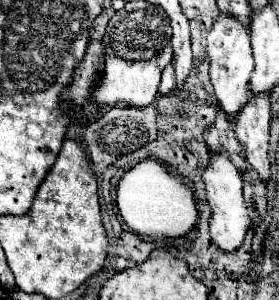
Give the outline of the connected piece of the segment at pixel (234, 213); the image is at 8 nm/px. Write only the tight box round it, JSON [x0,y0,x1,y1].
[204,153,252,253]

